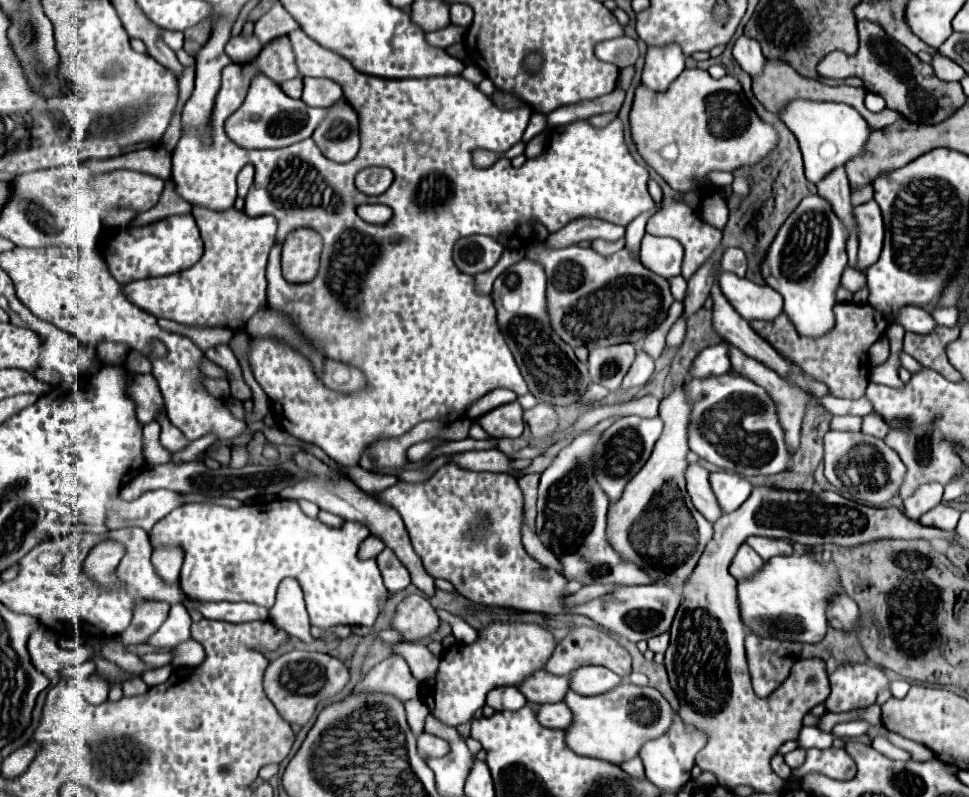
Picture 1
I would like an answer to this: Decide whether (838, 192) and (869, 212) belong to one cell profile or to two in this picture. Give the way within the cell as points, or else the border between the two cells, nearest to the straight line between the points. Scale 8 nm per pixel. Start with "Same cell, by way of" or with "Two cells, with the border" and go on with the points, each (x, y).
Two cells, with the border (853, 206), (852, 213), (855, 214), (857, 238), (859, 243), (857, 252), (857, 268)

